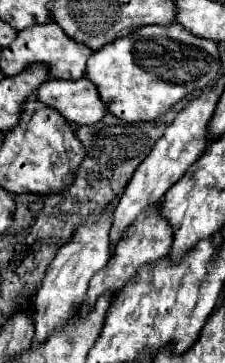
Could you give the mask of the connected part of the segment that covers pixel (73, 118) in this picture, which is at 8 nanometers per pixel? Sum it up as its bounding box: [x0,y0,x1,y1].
[35,77,107,127]

